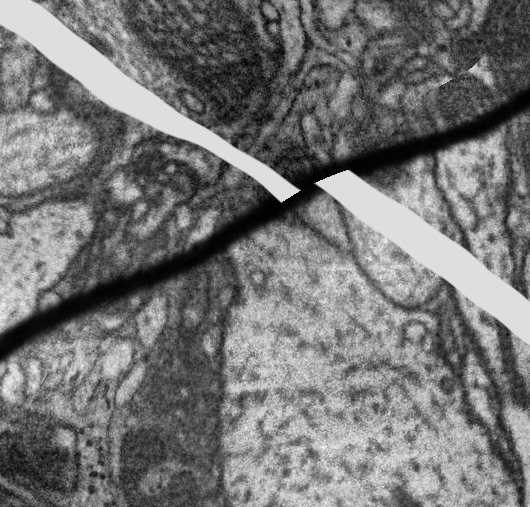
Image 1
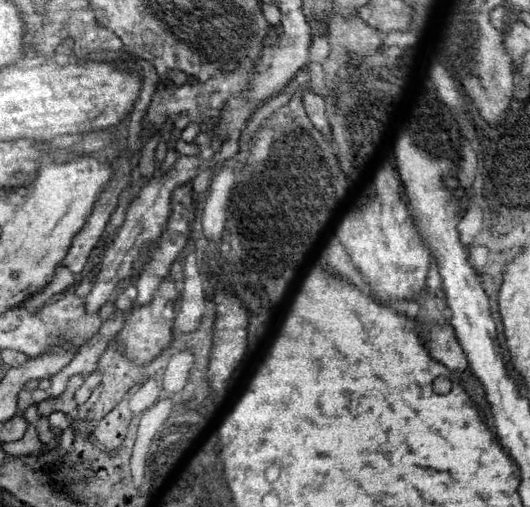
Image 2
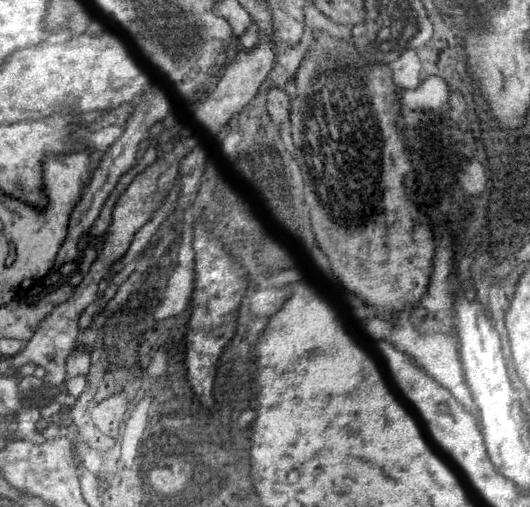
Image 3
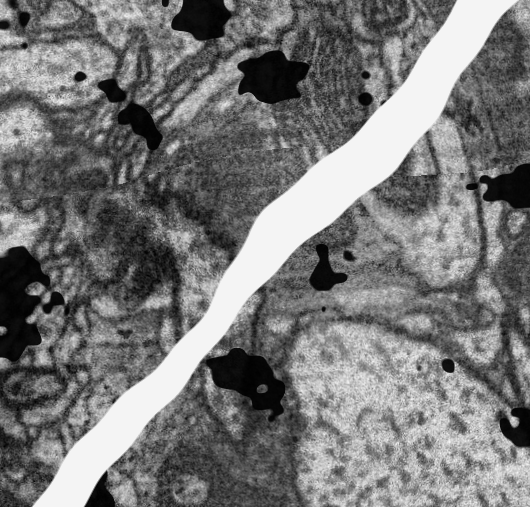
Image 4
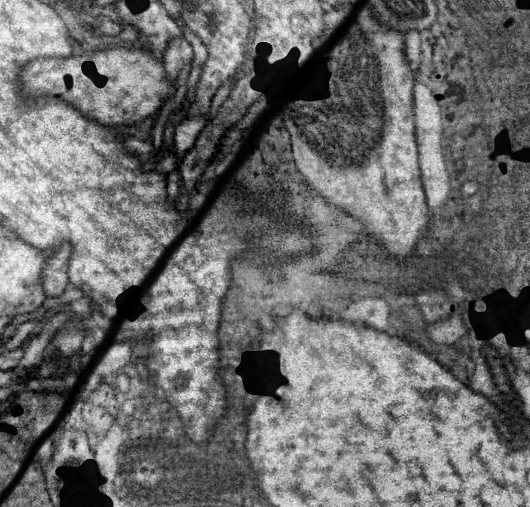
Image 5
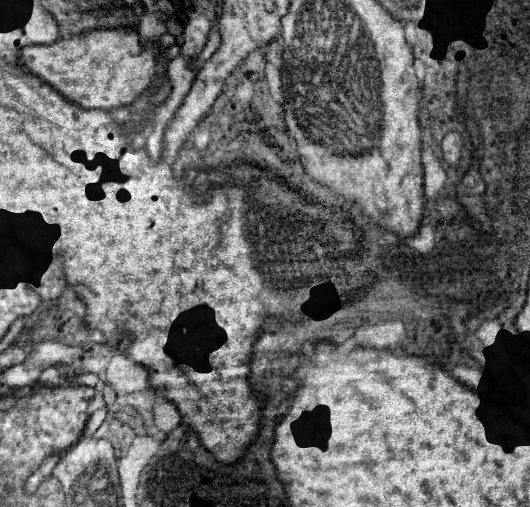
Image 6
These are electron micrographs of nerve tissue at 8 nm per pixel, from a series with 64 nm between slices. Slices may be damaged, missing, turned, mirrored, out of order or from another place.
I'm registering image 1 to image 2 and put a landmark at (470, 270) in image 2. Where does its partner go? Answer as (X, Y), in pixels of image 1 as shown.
(500, 240)

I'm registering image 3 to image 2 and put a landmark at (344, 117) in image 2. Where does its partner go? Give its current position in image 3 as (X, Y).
(308, 119)

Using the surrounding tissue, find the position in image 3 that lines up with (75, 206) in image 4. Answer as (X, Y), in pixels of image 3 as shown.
(92, 218)

